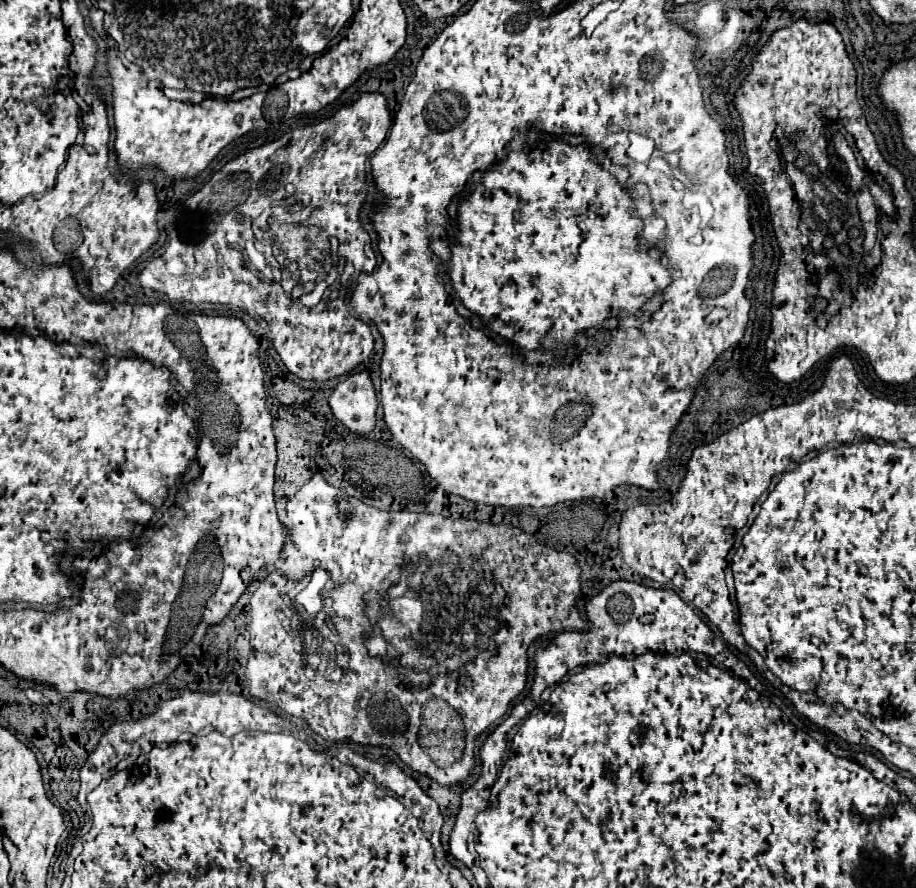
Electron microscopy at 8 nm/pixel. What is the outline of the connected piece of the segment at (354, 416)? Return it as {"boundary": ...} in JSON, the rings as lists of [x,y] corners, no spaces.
{"boundary":[[[368,374],[346,376],[330,394],[328,404],[336,420],[356,434],[370,434],[376,424],[376,392]]]}

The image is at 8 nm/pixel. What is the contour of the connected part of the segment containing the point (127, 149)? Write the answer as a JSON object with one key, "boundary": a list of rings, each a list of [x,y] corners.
{"boundary":[[[108,60],[108,74],[116,120],[114,150],[122,172],[154,166],[172,180],[196,178],[232,140],[246,132],[266,129],[262,114],[266,94],[254,94],[252,98],[242,98],[238,102],[204,100],[202,104],[192,106],[188,102],[168,100],[160,88],[150,88],[148,80],[138,72],[138,68],[134,68],[134,64]]]}

